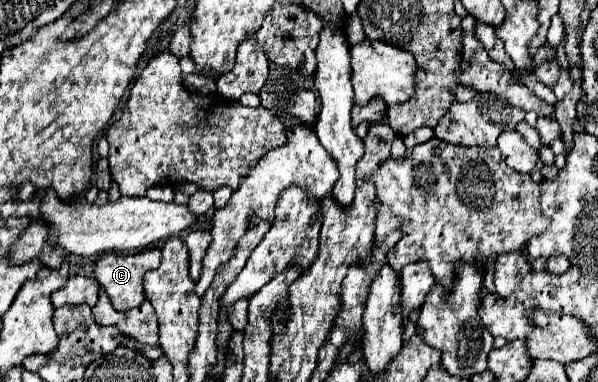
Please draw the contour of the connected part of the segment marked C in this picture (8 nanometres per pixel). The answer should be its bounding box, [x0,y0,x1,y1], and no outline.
[94,250,160,312]

